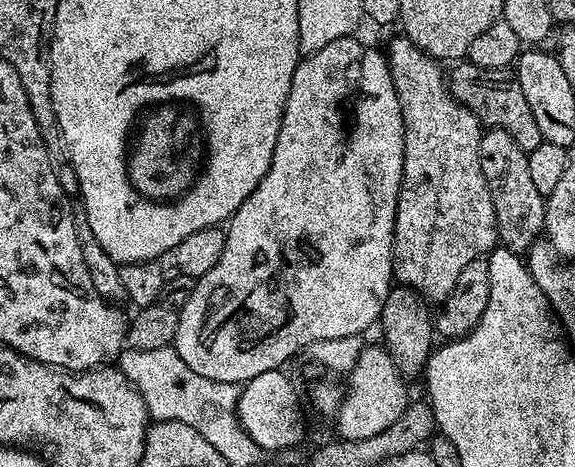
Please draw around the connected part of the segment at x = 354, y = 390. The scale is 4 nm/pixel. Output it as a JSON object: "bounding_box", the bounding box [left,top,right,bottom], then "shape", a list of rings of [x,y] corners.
{"bounding_box":[335,347,411,440],"shape":[[[362,347],[359,362],[355,362],[355,366],[347,373],[347,380],[349,388],[347,384],[341,409],[335,417],[342,440],[362,440],[377,436],[383,430],[387,430],[387,426],[391,426],[391,422],[395,422],[395,418],[403,414],[405,405],[410,403],[411,396],[405,393],[406,381],[384,347]]]}

